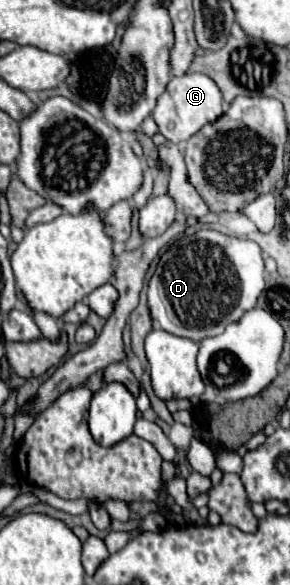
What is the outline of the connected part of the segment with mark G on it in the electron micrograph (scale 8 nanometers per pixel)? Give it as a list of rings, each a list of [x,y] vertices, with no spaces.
[[[183,73],[167,83],[165,93],[157,99],[157,105],[153,109],[153,119],[159,127],[159,133],[165,139],[181,145],[191,135],[195,135],[203,125],[213,123],[221,113],[223,113],[223,99],[215,81],[203,73]]]

